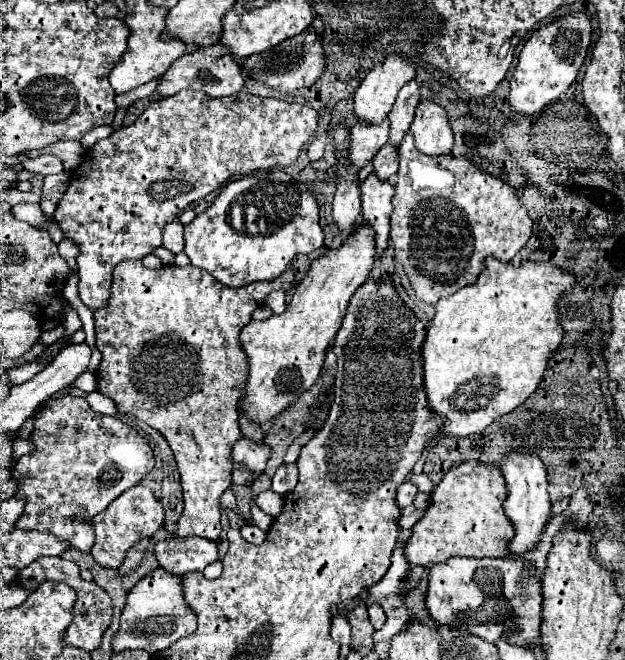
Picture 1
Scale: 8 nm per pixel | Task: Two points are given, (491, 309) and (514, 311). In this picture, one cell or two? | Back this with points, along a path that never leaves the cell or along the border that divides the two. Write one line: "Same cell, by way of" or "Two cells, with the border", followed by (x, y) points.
Same cell, by way of (492, 310)

